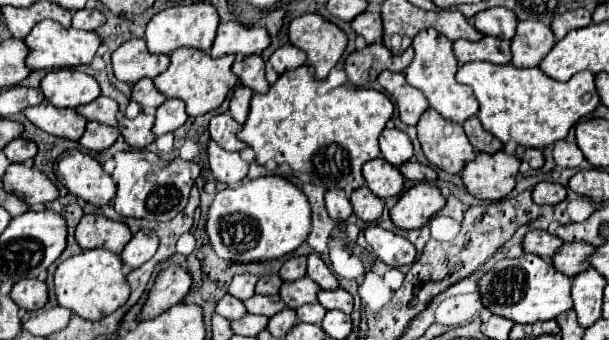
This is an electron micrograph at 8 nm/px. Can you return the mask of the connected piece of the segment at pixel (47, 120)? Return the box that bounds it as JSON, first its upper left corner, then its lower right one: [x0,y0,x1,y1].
[25,103,87,141]

